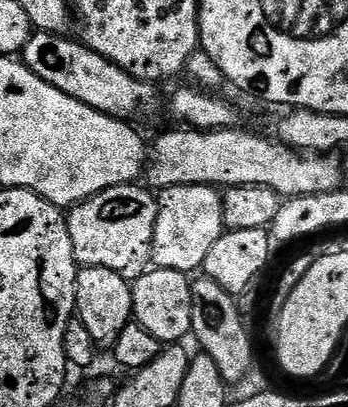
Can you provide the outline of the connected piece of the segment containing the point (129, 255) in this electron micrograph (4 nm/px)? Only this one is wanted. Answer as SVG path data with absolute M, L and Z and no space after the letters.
M124 183L118 187L107 189L95 197L85 199L68 212L67 218L69 221L69 232L71 233L71 249L75 249L75 257L81 267L102 267L103 269L111 269L130 281L138 279L140 275L144 275L146 271L150 270L153 262L153 238L155 237L155 217L157 216L157 195L154 194L152 190L149 191L144 191L144 189L141 188L141 185Z

